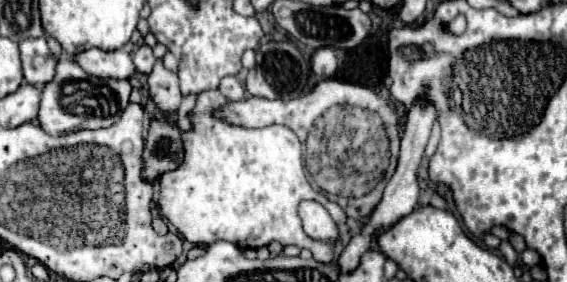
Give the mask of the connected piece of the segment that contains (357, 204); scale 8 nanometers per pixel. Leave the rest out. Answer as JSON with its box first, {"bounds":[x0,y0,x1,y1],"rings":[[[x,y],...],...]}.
{"bounds":[326,184,384,220],"rings":[[[378,184],[378,188],[374,188],[374,192],[362,196],[362,198],[340,198],[340,196],[330,196],[330,194],[326,194],[326,196],[330,200],[338,202],[342,206],[342,210],[348,214],[348,218],[362,220],[372,214],[372,210],[376,208],[376,204],[382,198],[382,190],[384,190],[384,184]]]}

